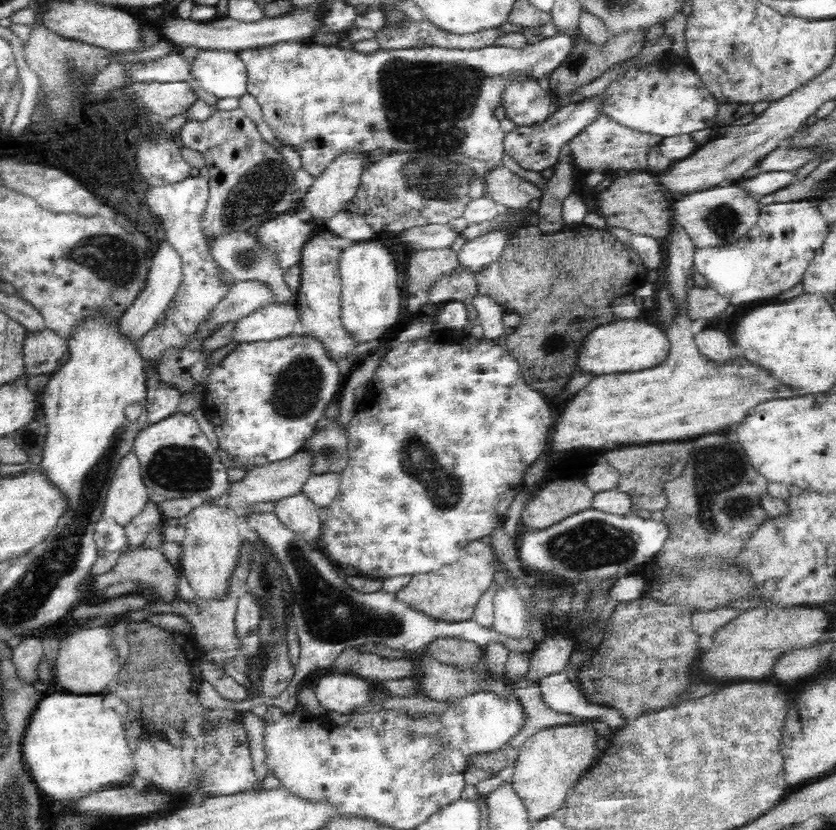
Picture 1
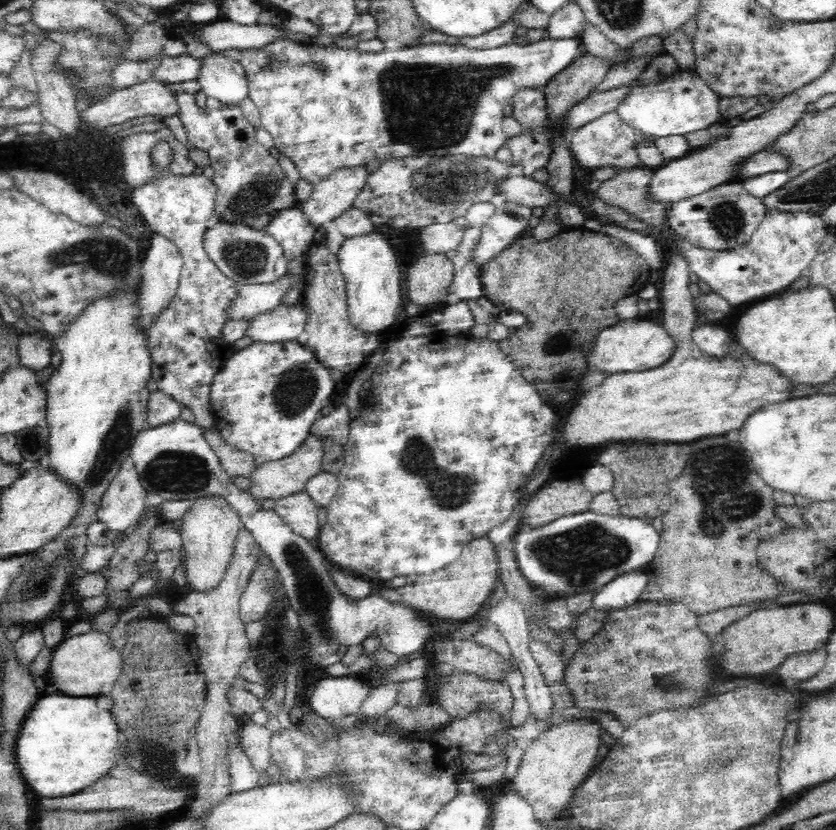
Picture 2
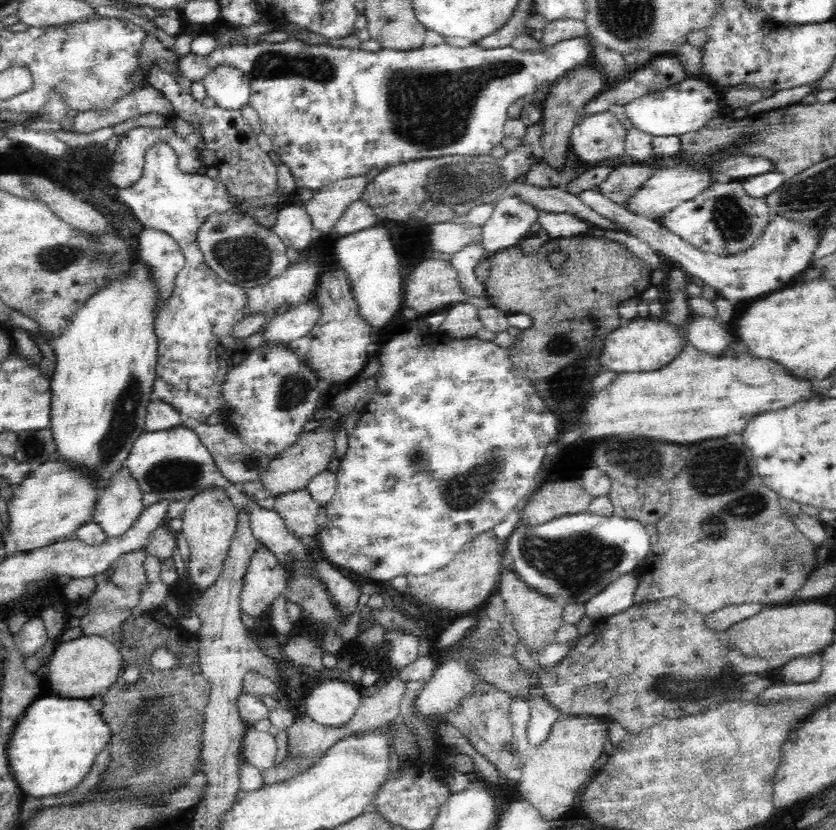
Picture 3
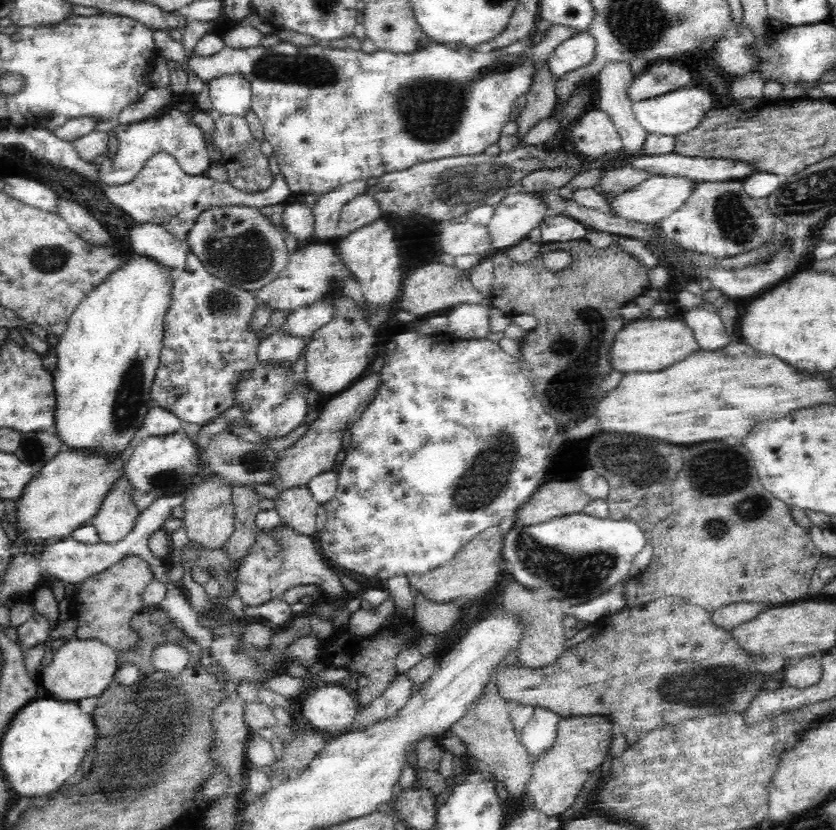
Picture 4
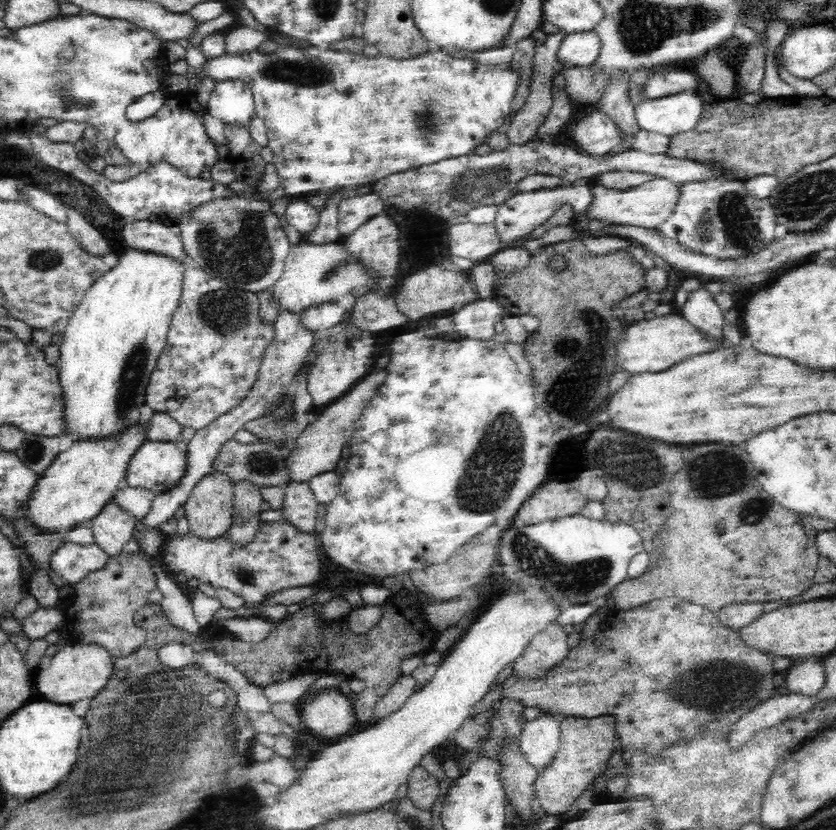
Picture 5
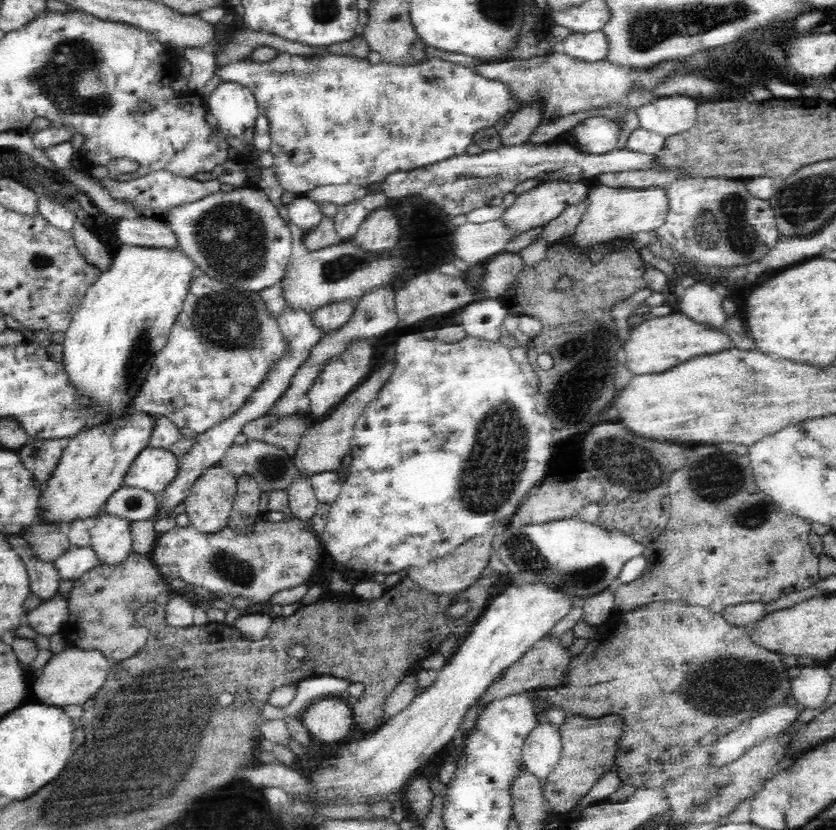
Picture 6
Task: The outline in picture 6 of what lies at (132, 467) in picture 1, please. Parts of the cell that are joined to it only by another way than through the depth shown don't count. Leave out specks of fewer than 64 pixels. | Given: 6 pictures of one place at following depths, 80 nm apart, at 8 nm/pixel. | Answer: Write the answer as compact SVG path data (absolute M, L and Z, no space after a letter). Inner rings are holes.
M102 511L93 520L89 546L96 553L100 564L119 564L133 553L132 522L128 518Z

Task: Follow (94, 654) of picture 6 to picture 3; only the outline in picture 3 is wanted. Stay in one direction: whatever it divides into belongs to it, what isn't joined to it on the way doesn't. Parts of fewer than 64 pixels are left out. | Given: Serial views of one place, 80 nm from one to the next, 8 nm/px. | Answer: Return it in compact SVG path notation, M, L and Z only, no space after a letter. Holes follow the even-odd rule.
M80 635L75 639L57 643L50 661L45 665L42 678L48 678L52 692L62 694L62 698L93 698L102 696L106 688L112 687L122 670L118 645L101 635Z

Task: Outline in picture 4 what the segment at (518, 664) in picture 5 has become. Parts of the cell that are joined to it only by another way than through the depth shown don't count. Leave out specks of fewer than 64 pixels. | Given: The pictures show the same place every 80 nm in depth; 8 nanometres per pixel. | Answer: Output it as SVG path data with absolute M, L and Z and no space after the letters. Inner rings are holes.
M510 579L500 604L508 609L512 615L516 615L522 628L522 640L518 644L518 662L522 666L530 668L542 668L552 664L562 656L566 649L566 637L564 637L563 612L558 599L537 600L533 597L533 590L523 584Z

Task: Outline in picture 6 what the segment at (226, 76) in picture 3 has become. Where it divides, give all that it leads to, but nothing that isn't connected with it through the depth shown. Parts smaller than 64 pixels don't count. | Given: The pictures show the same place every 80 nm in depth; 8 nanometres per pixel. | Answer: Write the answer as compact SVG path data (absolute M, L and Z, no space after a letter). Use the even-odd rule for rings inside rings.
M221 82L206 105L225 134L247 144L253 143L259 112L256 97L249 87L237 82Z

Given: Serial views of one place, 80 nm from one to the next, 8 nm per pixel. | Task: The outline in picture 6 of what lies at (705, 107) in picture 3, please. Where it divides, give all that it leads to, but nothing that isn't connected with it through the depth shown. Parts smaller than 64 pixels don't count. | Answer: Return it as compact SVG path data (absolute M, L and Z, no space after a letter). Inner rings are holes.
M690 95L655 97L639 106L636 113L643 129L668 139L694 126L698 105L697 99Z

